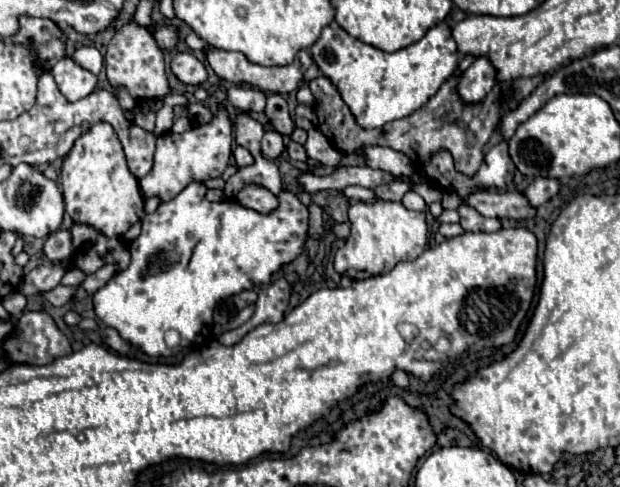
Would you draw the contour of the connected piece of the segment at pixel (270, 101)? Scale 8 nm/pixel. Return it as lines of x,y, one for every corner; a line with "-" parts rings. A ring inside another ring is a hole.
273,93
267,97
264,112
272,124
272,128
280,134
290,134
294,130
294,122
290,118
288,102
280,94

